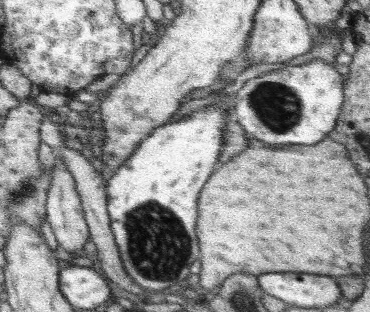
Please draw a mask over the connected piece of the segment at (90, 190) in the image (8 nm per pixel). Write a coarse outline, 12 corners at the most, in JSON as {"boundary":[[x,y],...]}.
{"boundary":[[46,112],[40,137],[75,179],[91,242],[115,286],[143,293],[125,273],[107,210],[107,175],[70,149]]}

